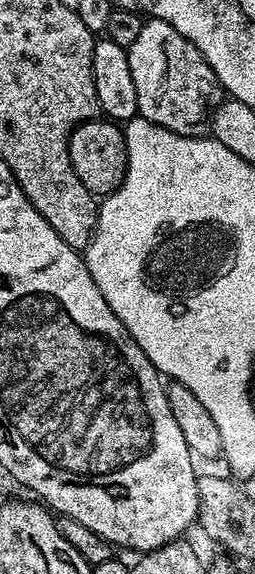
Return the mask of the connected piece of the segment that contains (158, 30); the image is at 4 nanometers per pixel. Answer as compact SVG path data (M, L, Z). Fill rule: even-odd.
M146 19L139 30L139 38L131 42L127 49L129 53L129 65L131 66L131 78L135 82L135 94L139 98L137 111L143 118L163 126L180 136L199 136L206 131L211 120L211 113L223 99L221 83L217 81L215 70L199 54L199 50L175 26L171 26L162 20Z

